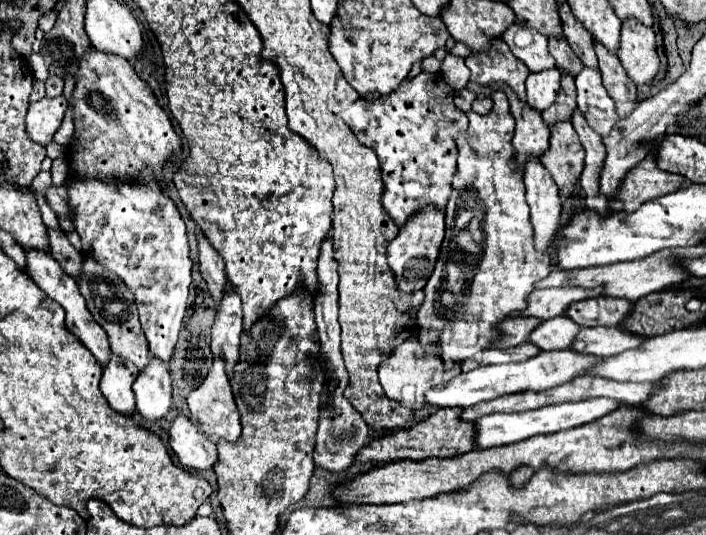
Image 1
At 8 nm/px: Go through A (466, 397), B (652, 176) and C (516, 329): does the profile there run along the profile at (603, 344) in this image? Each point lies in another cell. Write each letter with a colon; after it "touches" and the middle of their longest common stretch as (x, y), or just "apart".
A: touches (584, 352)
B: apart
C: apart

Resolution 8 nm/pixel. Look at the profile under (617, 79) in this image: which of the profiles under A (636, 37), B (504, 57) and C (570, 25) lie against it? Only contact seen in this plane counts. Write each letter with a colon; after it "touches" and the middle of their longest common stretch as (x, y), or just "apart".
A: touches (624, 69)
B: apart
C: touches (595, 53)

